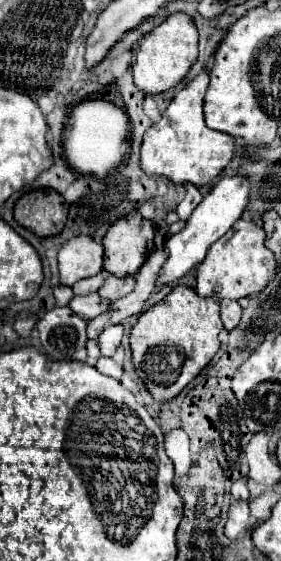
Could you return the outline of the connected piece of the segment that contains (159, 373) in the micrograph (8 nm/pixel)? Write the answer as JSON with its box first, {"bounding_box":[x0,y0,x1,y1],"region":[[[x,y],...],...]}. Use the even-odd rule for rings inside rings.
{"bounding_box":[131,285,223,401],"region":[[[177,285],[157,305],[139,315],[131,329],[131,351],[137,375],[157,401],[173,399],[201,369],[213,359],[219,349],[219,331],[223,329],[219,317],[219,303],[211,297],[199,297],[195,289]],[[171,363],[181,365],[171,365]]]}

